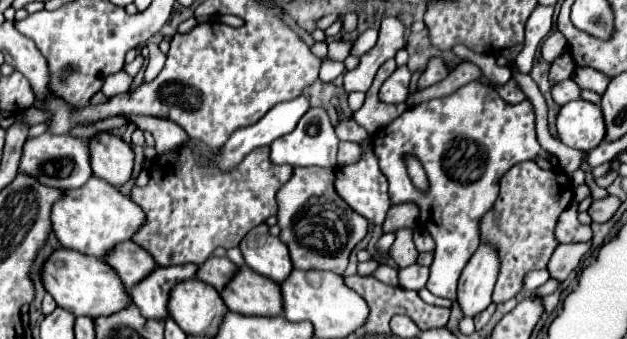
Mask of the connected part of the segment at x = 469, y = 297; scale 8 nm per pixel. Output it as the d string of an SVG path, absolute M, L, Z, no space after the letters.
M481 244L467 262L457 288L463 316L475 318L491 304L491 292L499 272L499 258L489 244Z

